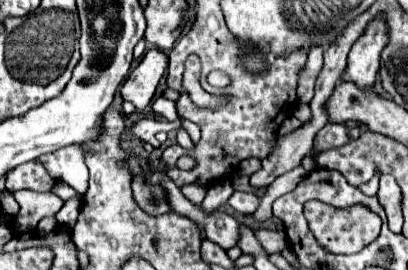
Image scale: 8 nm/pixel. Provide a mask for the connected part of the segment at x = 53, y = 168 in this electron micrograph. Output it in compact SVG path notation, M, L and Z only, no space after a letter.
M73 144L41 157L43 167L51 175L51 179L61 179L71 185L79 195L87 191L89 171L85 167L83 145Z

